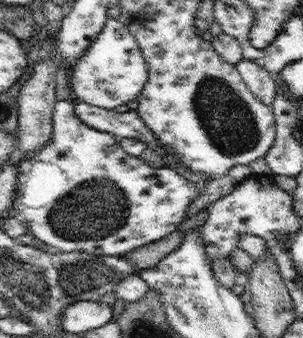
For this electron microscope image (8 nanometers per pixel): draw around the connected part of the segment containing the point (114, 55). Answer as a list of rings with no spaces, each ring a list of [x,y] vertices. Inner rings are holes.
[[[107,18],[103,30],[92,40],[91,46],[84,52],[82,58],[76,62],[76,65],[71,66],[70,74],[71,83],[69,83],[69,87],[72,91],[72,97],[81,99],[93,106],[113,110],[117,106],[128,104],[131,100],[137,98],[148,81],[149,71],[139,48],[139,43],[129,32],[127,25],[117,18]]]

